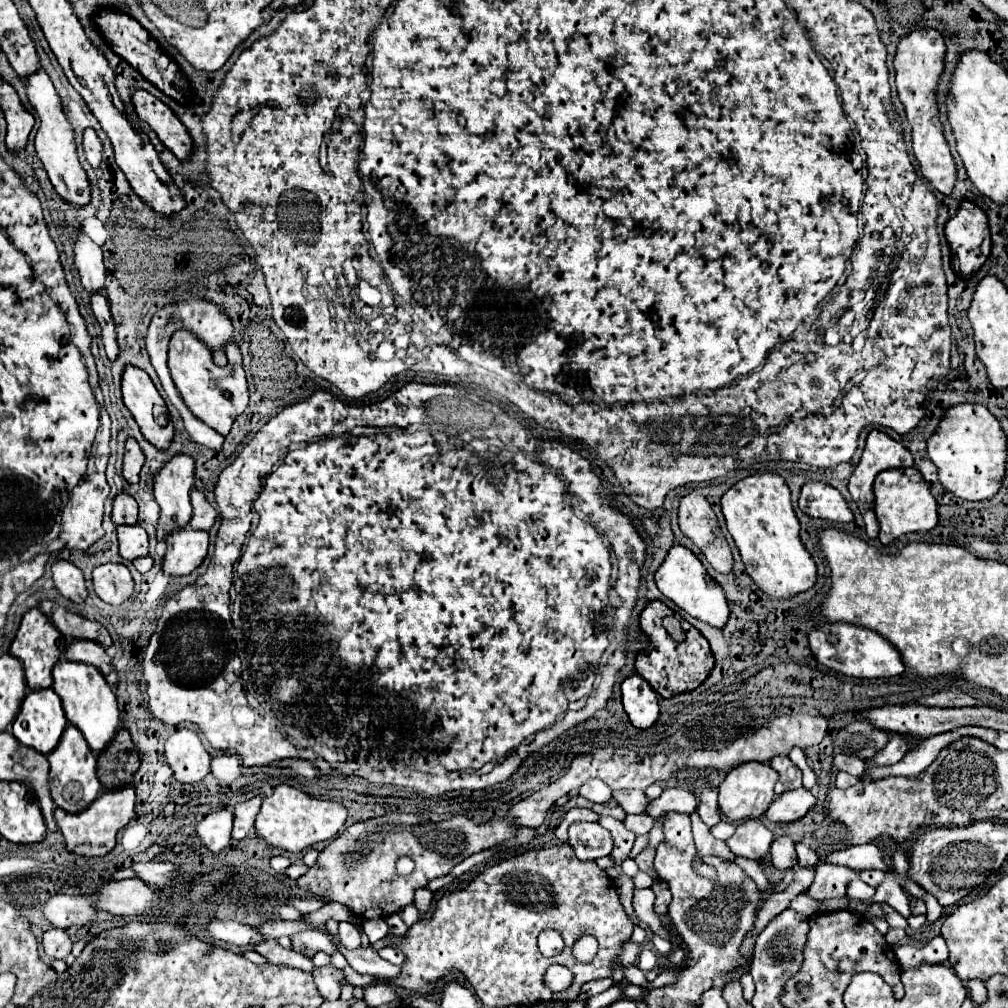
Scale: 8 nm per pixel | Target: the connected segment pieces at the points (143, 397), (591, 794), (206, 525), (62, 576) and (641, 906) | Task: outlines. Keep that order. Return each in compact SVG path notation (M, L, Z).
M126 364L122 372L122 400L130 414L134 416L136 424L140 426L144 438L152 442L156 448L168 448L174 428L158 426L152 416L152 406L164 400L158 394L156 386L152 384L150 376L132 364Z
M588 780L586 784L580 786L580 796L594 804L600 804L600 802L606 802L608 798L612 798L612 790L602 780Z
M192 492L192 520L190 520L190 528L194 530L210 530L214 520L216 520L216 510L204 500L204 494L200 492Z
M58 560L52 564L52 578L54 578L54 586L58 588L58 592L80 604L86 600L88 596L88 590L86 590L86 584L84 584L84 576L82 576L82 570L68 562L68 560Z
M650 888L634 892L634 910L636 910L636 914L640 916L640 920L642 920L642 922L648 922L651 930L655 934L658 934L660 938L670 940L670 938L672 938L670 932L664 928L664 925L659 920L659 915L654 912L654 902L655 894Z

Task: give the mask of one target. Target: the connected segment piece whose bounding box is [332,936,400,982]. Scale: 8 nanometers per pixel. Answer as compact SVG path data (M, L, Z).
M332 936L332 940L338 942L338 950L348 958L350 966L352 966L356 972L360 972L360 974L370 974L370 976L374 976L374 978L378 978L378 980L384 980L384 982L392 982L394 978L398 978L400 966L388 964L386 960L382 960L382 958L372 950L372 946L366 946L366 948L360 946L358 950L348 952L348 950L342 948L338 936Z

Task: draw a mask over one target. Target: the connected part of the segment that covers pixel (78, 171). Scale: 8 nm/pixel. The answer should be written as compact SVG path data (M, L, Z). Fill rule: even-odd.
M36 70L34 74L30 74L28 78L22 78L28 100L32 104L32 108L36 110L38 118L40 118L40 128L36 134L36 154L40 158L40 162L44 164L44 170L50 176L50 182L54 186L54 190L68 202L84 206L90 202L90 188L88 188L88 178L86 172L82 170L78 156L76 156L76 144L74 144L74 130L68 124L60 98L48 78L46 72Z

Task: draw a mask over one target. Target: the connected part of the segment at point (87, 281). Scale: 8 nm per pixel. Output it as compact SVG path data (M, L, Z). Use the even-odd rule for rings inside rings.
M78 226L74 232L74 266L80 274L80 282L88 292L102 292L106 274L102 264L102 250L88 238L82 226Z

